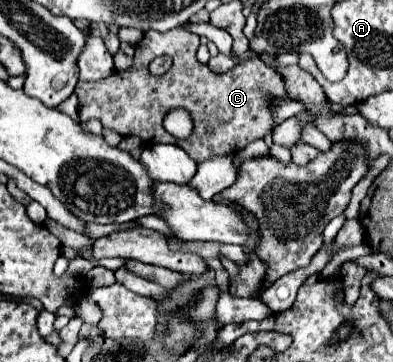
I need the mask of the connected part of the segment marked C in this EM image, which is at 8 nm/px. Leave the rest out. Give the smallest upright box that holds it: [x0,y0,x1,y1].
[76,27,286,163]

